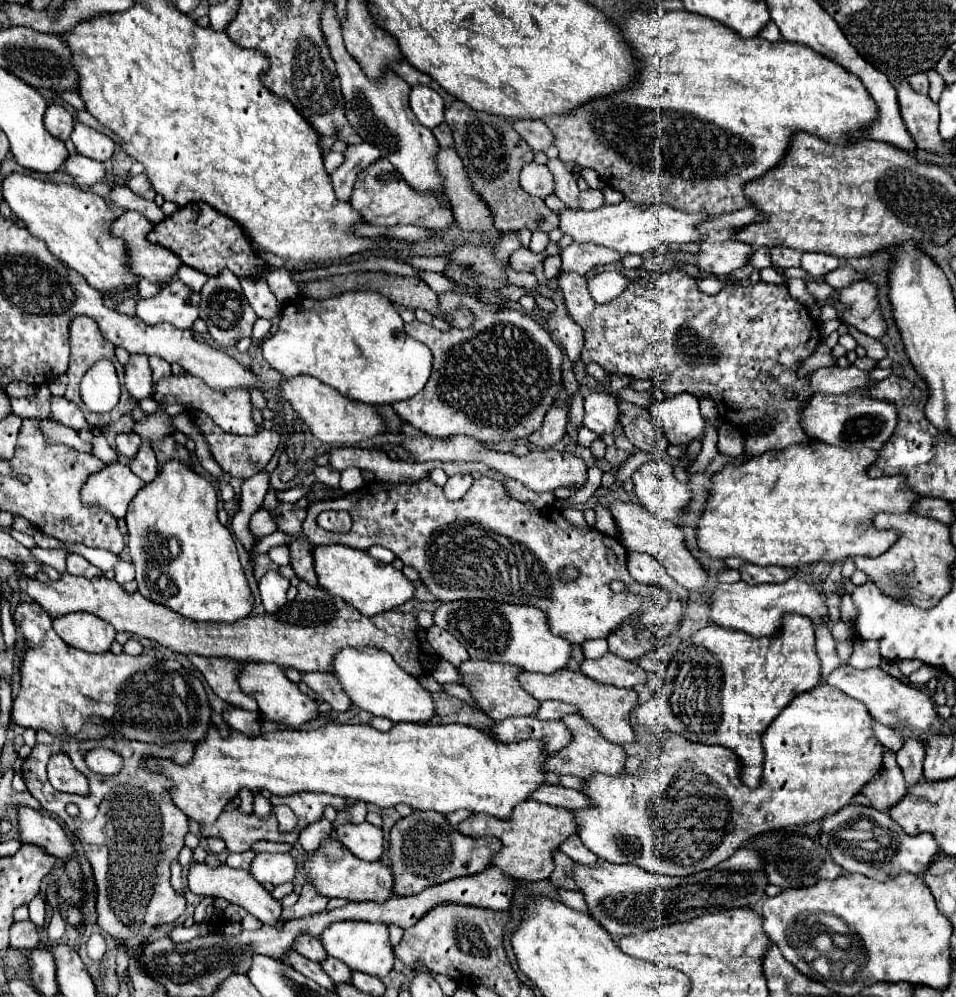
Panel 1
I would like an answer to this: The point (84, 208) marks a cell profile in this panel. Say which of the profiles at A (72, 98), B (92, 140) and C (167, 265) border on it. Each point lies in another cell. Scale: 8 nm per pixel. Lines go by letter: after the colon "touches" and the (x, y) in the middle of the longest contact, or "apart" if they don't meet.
A: apart
B: apart
C: touches (124, 249)

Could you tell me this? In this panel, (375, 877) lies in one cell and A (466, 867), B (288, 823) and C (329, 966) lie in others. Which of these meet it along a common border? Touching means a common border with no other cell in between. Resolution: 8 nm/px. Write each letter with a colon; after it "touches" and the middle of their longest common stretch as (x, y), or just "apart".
A: touches (393, 880)
B: apart
C: apart

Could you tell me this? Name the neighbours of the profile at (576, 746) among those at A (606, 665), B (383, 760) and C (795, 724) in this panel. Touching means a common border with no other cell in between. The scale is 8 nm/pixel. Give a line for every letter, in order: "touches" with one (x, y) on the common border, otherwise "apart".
A: apart
B: touches (542, 764)
C: touches (604, 772)

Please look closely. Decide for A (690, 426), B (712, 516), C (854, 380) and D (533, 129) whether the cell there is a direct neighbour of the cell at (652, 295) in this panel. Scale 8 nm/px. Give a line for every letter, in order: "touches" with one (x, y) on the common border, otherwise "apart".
A: touches (683, 392)
B: touches (781, 449)
C: touches (808, 384)
D: apart

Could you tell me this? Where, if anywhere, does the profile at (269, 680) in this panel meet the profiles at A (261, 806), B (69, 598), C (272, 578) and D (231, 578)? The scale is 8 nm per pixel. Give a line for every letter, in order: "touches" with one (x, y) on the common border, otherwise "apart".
A: apart
B: touches (266, 663)
C: apart
D: apart

